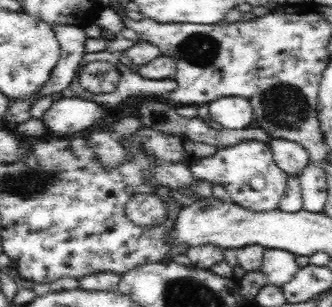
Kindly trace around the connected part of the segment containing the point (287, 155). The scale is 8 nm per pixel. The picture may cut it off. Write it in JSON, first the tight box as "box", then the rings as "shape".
{"box":[267,138,310,175],"shape":[[[270,138],[267,146],[272,152],[272,159],[276,166],[287,175],[297,174],[302,171],[302,167],[310,163],[306,150],[294,142]]]}

